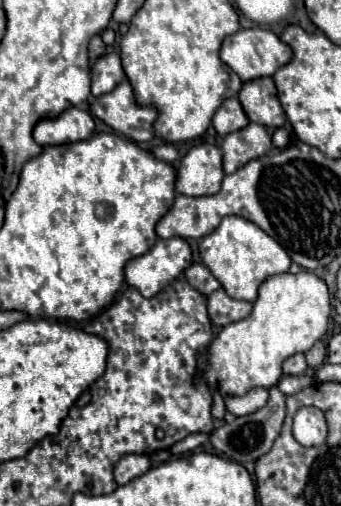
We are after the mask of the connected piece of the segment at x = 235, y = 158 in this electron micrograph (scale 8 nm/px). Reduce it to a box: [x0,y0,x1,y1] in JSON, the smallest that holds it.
[221,123,271,173]

